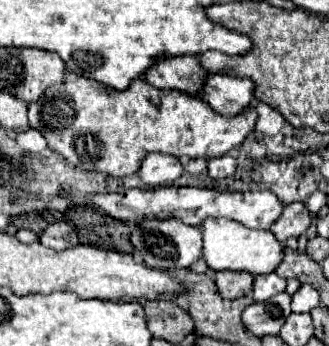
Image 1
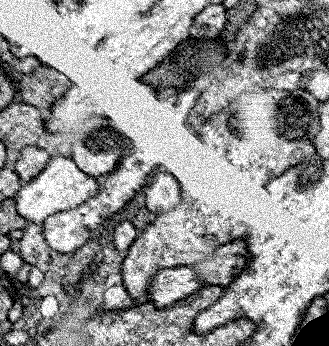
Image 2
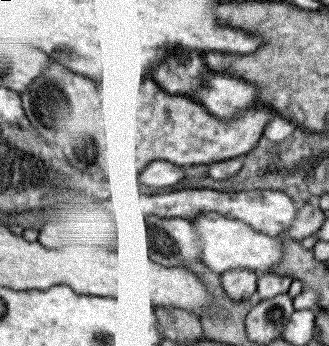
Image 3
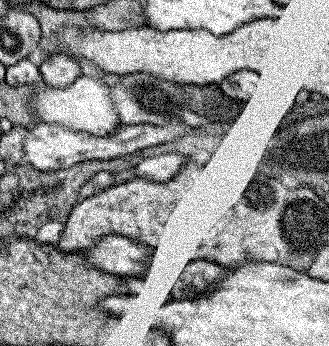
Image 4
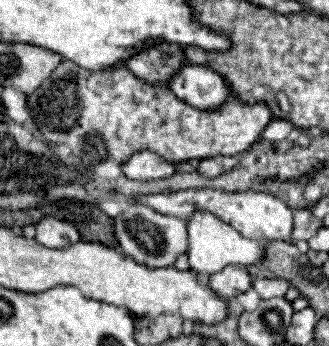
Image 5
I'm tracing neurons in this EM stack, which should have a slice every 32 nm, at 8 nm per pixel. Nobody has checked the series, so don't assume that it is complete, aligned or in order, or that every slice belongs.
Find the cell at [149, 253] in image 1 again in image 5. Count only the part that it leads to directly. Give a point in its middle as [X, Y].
[160, 241]

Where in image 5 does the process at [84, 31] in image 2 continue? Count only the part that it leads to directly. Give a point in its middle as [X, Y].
[23, 336]

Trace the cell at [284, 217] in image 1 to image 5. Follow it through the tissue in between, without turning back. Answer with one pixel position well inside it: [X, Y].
[306, 227]

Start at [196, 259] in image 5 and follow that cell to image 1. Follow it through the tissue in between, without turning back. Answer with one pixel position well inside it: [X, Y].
[228, 245]

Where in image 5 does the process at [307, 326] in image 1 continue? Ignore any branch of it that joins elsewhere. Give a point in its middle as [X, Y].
[302, 330]

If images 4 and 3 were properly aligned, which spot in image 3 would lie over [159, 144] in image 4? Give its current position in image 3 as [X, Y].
[153, 196]

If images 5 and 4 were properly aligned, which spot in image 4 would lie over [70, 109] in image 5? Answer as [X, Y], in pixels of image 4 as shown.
[291, 225]

